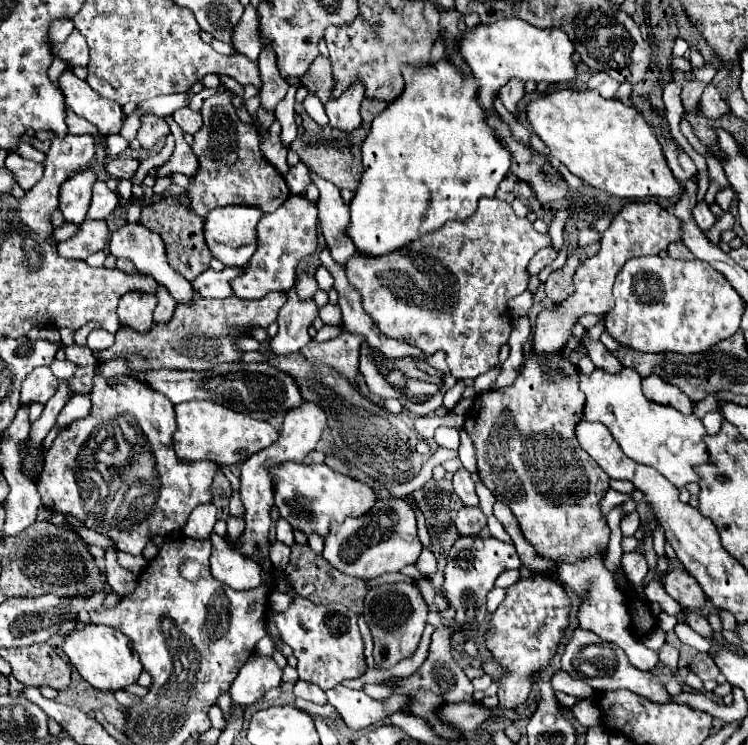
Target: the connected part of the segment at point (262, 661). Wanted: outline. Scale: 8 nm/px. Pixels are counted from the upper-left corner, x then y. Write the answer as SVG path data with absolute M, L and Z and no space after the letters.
M254 652L250 660L240 668L236 680L232 682L230 698L236 704L252 706L268 690L280 686L280 682L282 682L282 668L274 662L274 658Z

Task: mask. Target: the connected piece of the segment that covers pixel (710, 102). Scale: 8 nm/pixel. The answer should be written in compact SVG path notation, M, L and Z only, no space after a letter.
M714 84L706 86L706 90L700 98L700 104L702 104L702 112L706 116L724 116L728 112L728 106L722 100L722 96L718 94L718 88Z

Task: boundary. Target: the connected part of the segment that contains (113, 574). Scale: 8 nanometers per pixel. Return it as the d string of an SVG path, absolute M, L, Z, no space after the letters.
M108 548L106 550L106 582L110 584L112 592L116 592L118 596L126 596L136 588L138 576L134 576L128 570L122 570L116 562L116 550Z

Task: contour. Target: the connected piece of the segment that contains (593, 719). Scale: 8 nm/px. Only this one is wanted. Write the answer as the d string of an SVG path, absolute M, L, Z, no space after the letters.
M590 698L580 700L572 710L574 710L574 716L580 720L580 724L586 726L586 728L596 726L596 724L602 724L602 710Z

